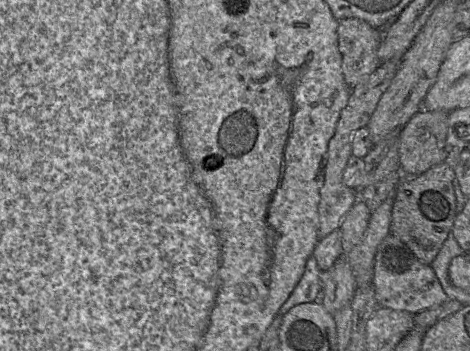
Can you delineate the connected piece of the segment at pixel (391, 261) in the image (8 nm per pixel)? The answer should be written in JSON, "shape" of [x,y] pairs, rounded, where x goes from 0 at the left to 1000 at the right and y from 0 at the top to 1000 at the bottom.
{"shape":[[[834,664],[815,681],[798,718],[794,823],[806,875],[864,886],[881,900],[955,852],[917,755],[894,746]]]}

